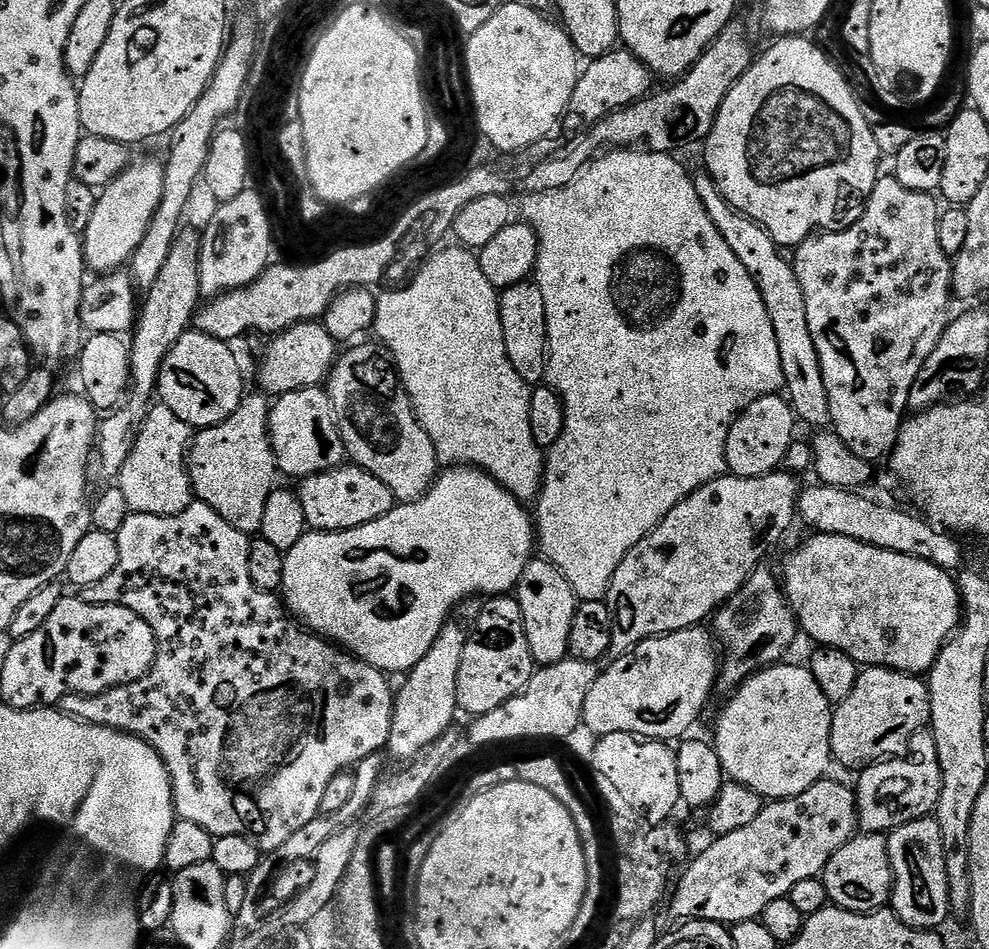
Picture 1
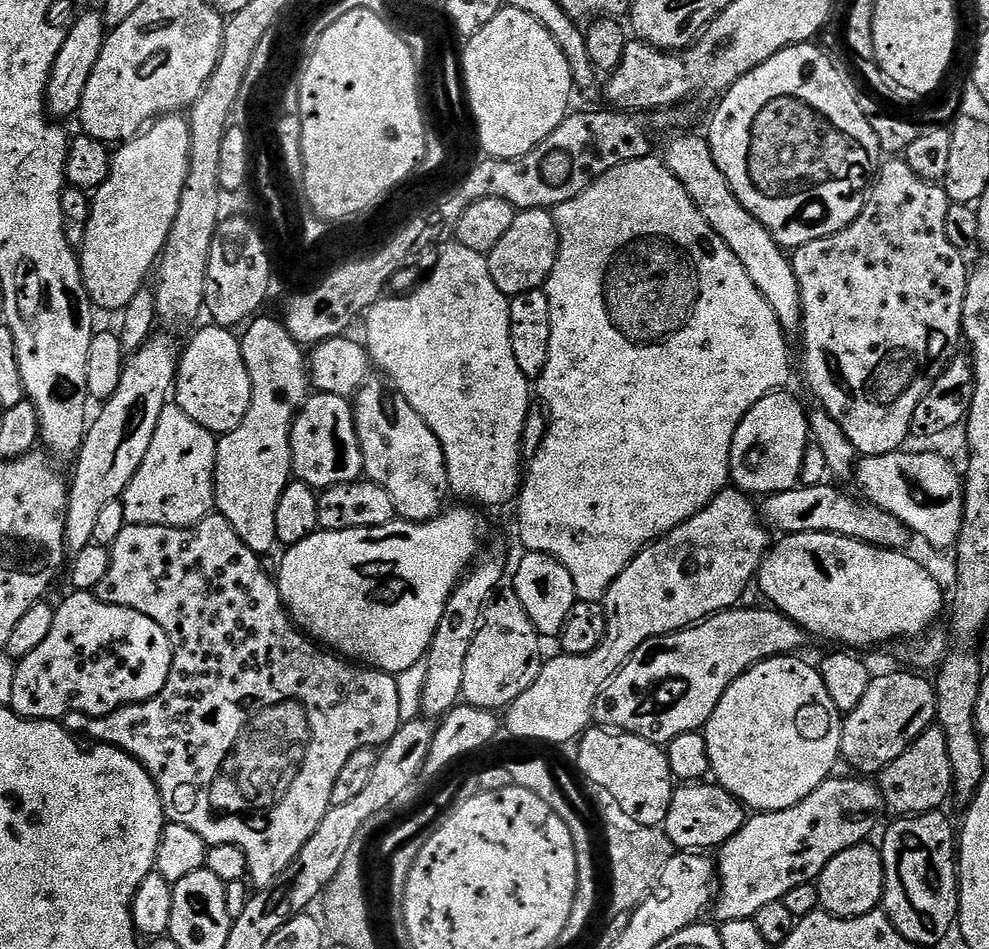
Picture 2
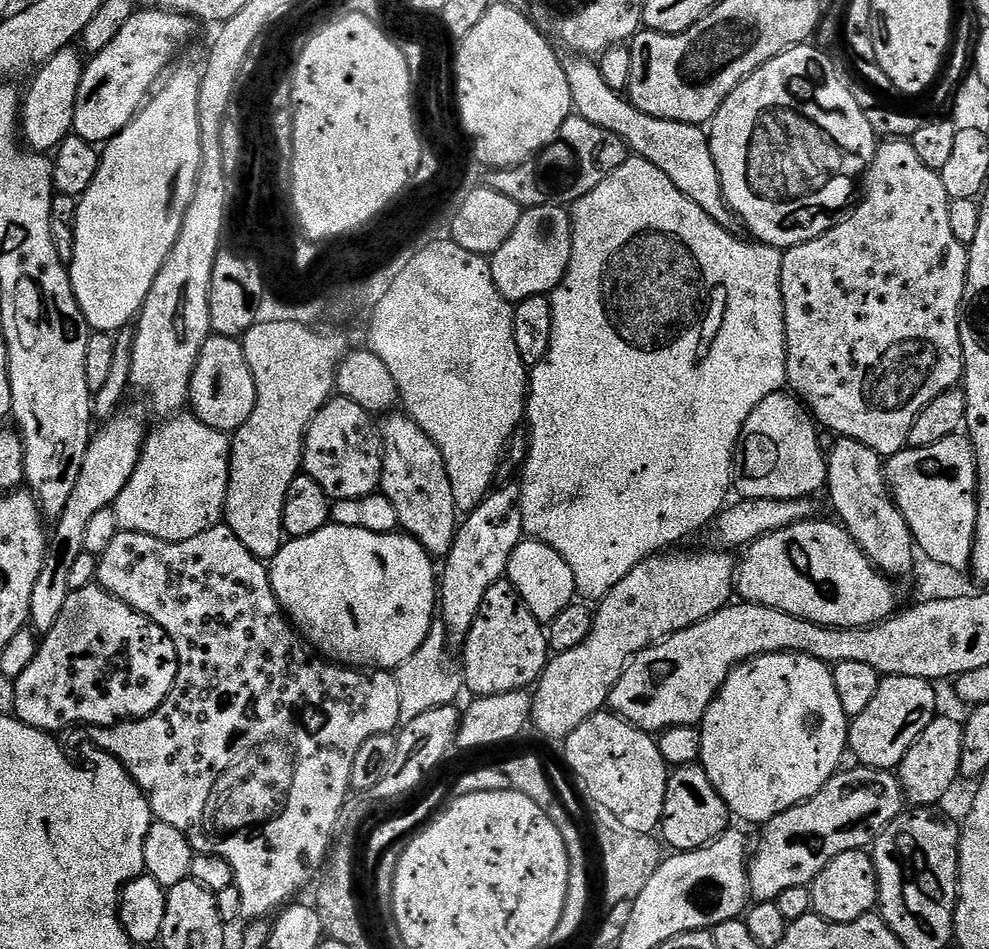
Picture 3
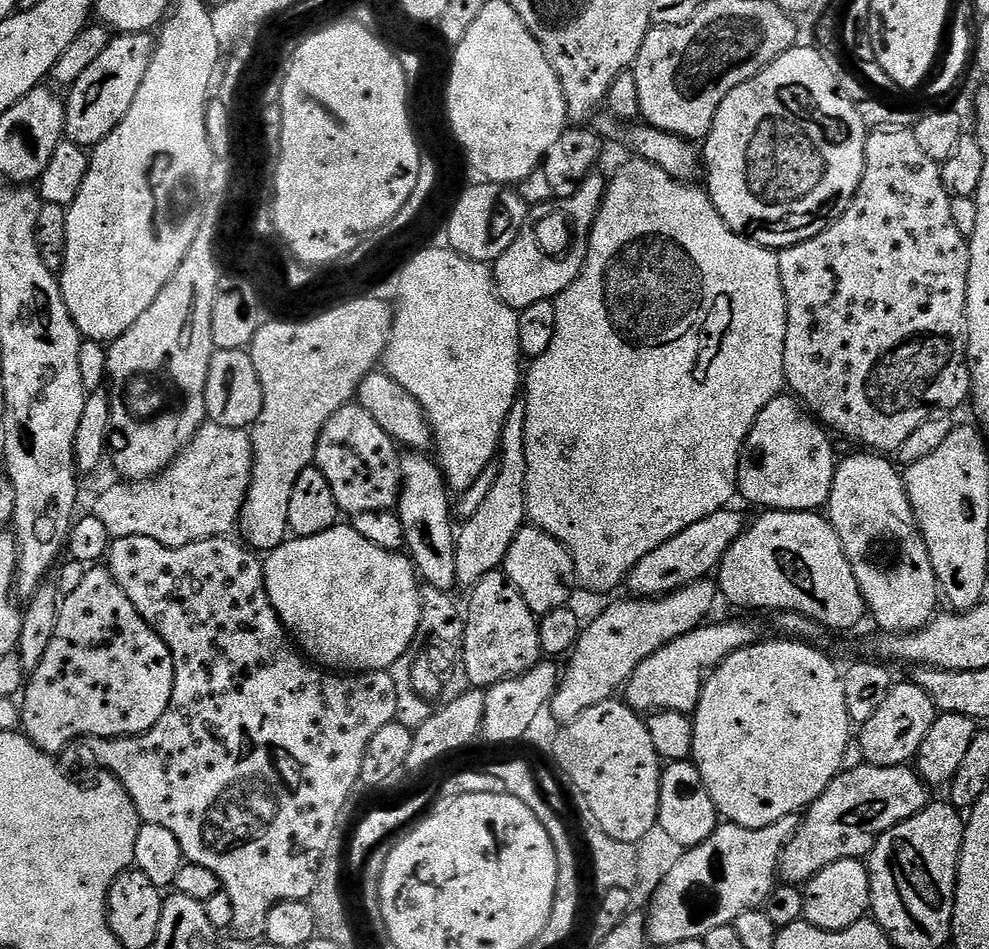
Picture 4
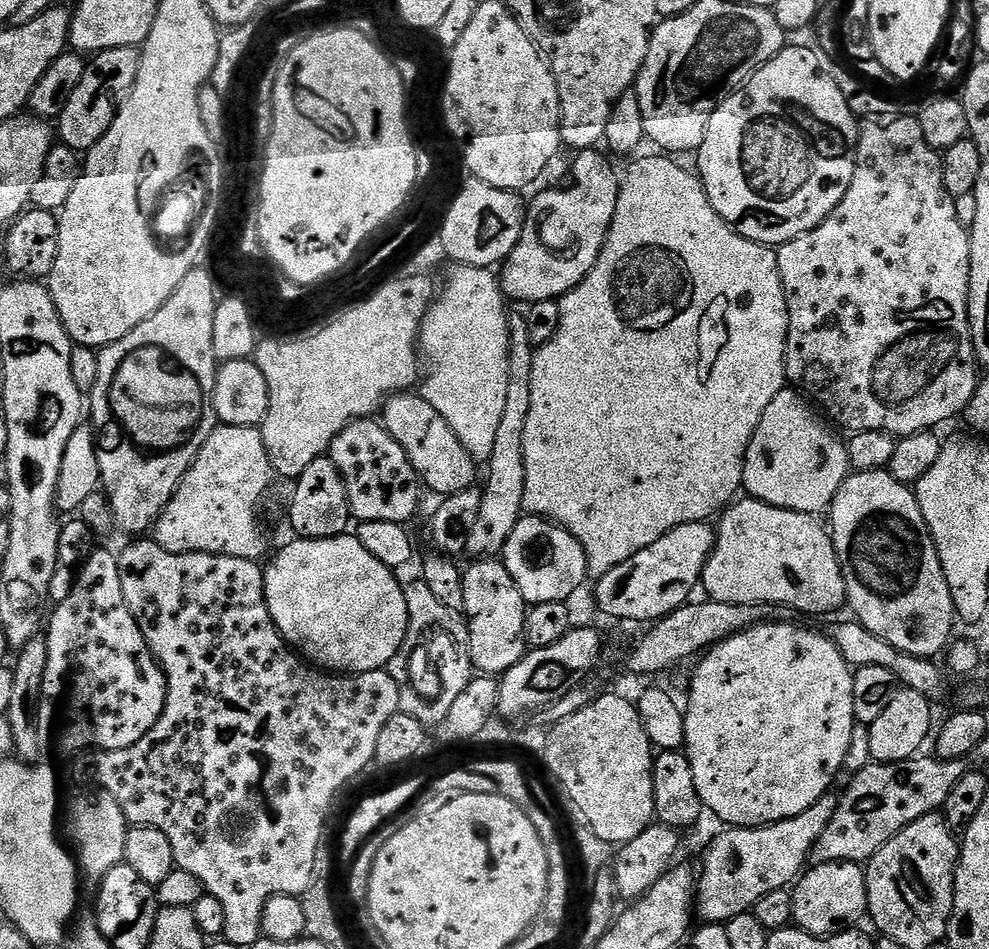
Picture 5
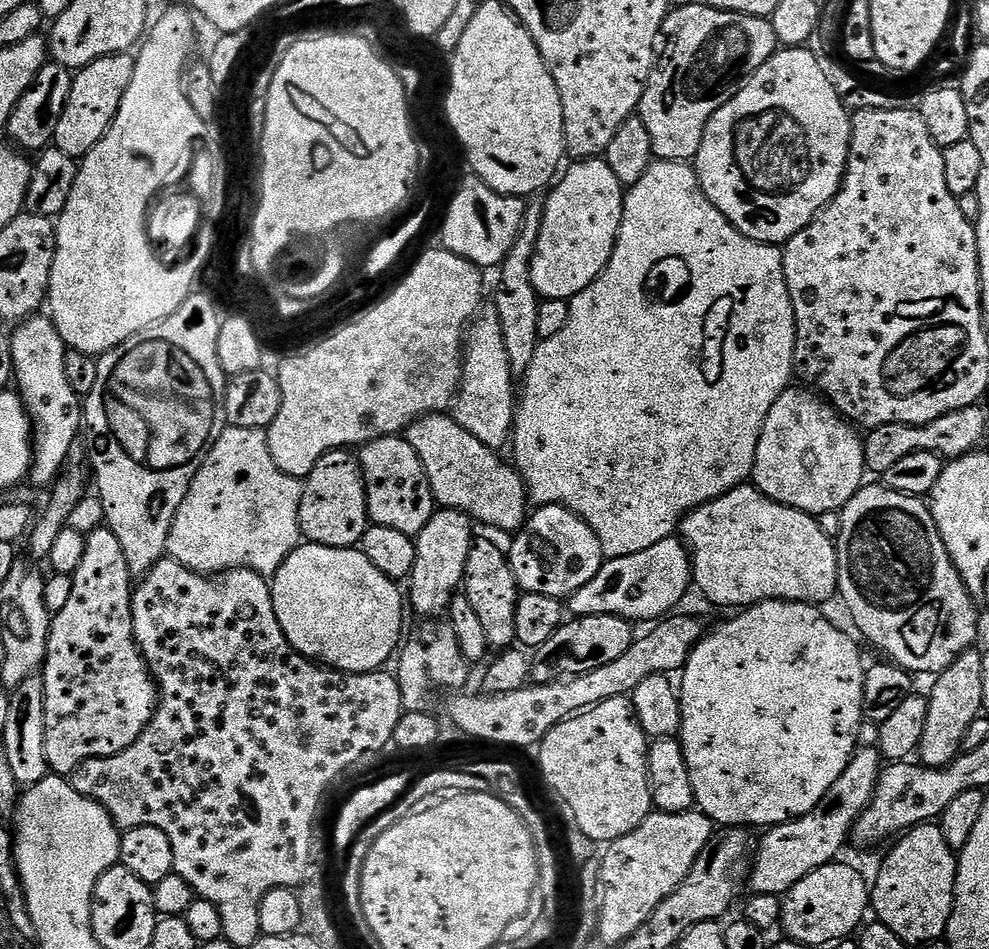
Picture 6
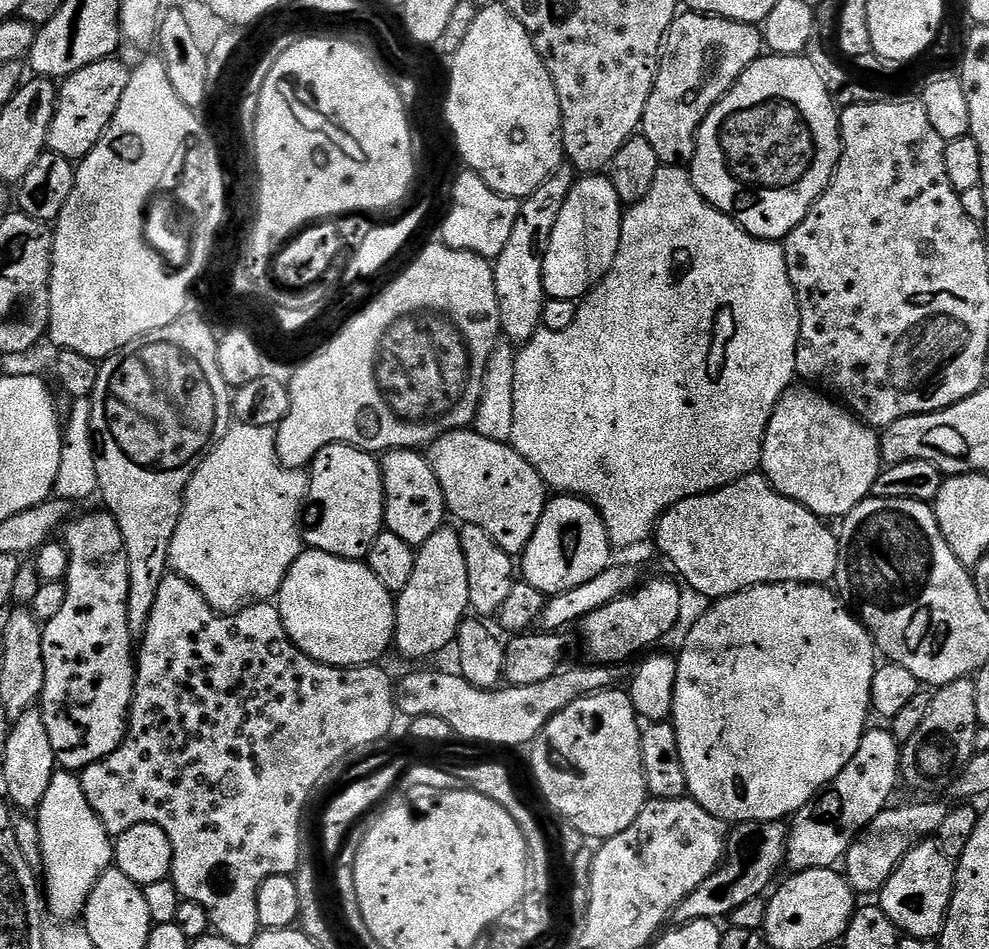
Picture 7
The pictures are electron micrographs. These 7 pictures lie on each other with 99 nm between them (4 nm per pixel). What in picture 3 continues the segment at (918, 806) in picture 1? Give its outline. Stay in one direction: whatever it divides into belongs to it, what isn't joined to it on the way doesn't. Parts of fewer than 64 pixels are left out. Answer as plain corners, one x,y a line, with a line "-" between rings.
937,714
922,730
922,734
908,748
898,769
898,779
904,791
905,801
912,806
936,806
940,799
955,786
960,776
962,758
963,723
952,716

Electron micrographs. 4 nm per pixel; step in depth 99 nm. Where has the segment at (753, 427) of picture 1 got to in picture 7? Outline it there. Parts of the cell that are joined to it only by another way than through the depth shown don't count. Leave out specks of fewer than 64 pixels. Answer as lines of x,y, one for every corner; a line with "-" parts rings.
793,386
784,391
782,398
778,402
778,406
774,406
774,414
766,426
766,438
762,446
759,471
767,478
774,491
781,492
786,498
790,498
794,502
806,506
806,510
810,510
815,516
821,518
829,518
828,516
843,518
849,516
862,501
872,496
872,487
876,479
880,477
882,471
879,442
880,438
877,429
868,427
863,420
853,416
843,404
837,402
835,399
829,398
825,393
811,386

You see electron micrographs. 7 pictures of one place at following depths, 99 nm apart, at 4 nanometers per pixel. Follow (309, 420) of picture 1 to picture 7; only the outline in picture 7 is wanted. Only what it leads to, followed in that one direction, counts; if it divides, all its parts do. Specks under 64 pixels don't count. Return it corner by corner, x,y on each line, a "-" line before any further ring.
399,448
383,453
380,473
384,483
384,526
387,531
398,534
402,542
419,546
435,531
445,527
446,509
442,486
438,486
432,464
423,451

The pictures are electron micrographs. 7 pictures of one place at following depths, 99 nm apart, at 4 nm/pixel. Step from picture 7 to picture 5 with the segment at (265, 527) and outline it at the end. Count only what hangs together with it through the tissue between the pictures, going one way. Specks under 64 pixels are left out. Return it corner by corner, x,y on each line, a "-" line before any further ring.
220,424
206,438
206,446
202,446
198,458
194,458
178,490
157,518
156,543
174,554
205,552
263,561
269,552
260,525
260,503
272,484
272,476
274,469
260,428

